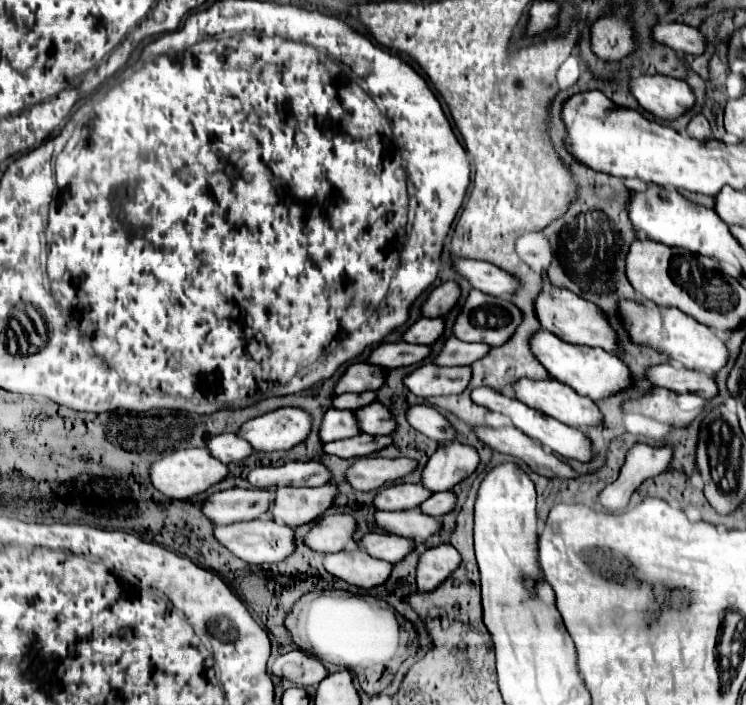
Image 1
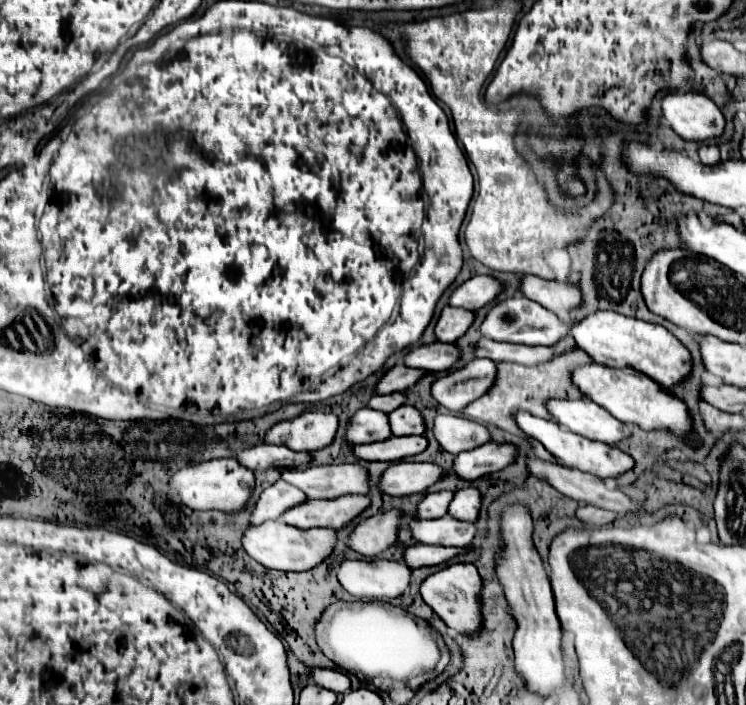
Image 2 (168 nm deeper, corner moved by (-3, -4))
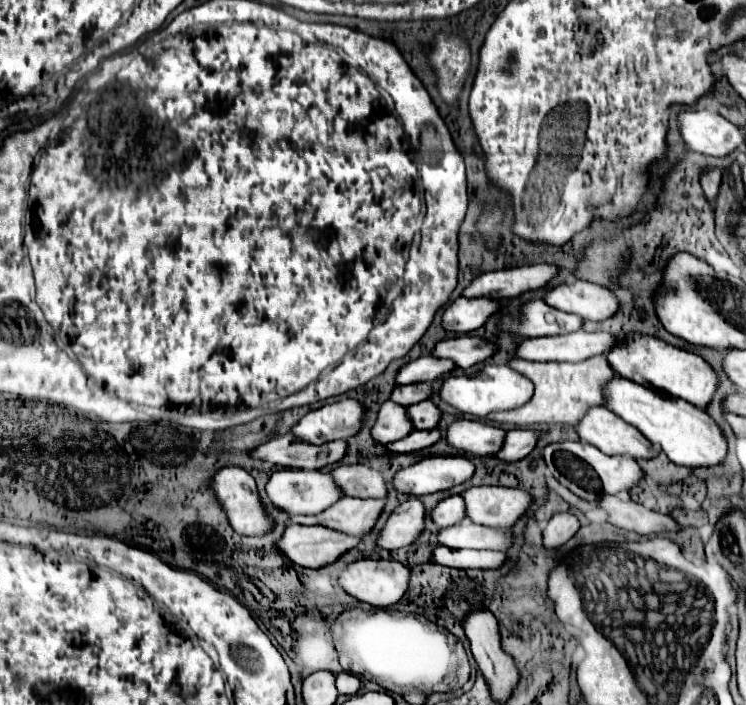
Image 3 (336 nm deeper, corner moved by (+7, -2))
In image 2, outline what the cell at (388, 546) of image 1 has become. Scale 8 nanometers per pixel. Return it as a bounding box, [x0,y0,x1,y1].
[403,543,463,569]

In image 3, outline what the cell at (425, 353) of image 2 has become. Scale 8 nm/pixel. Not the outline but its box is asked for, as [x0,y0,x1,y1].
[433,335,497,369]

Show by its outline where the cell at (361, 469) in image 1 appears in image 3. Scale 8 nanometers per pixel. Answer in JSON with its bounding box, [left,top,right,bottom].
[393,455,475,495]

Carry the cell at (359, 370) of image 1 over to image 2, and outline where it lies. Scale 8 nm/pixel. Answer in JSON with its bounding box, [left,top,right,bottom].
[375,365,425,395]

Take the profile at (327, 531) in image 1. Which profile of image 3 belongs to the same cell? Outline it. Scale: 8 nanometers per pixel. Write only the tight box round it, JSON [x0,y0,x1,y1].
[377,499,427,551]

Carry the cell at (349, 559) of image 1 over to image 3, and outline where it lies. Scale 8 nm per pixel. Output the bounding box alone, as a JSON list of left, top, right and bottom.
[337,559,411,607]

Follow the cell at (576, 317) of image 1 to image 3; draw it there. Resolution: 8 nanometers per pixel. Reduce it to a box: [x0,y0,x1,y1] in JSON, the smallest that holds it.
[607,335,719,409]

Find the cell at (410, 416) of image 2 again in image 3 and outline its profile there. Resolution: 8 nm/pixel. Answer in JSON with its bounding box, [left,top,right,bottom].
[407,401,441,429]

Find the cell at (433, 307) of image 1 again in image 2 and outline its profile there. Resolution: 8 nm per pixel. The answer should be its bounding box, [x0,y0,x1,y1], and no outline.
[447,275,501,311]

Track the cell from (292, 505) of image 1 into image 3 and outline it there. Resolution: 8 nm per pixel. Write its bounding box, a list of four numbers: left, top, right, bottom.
[293,497,385,537]

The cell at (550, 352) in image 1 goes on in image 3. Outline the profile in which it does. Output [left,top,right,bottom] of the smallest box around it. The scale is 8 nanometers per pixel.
[605,377,727,469]

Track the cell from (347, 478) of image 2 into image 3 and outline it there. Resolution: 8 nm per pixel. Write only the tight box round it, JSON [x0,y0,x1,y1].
[331,465,389,499]

